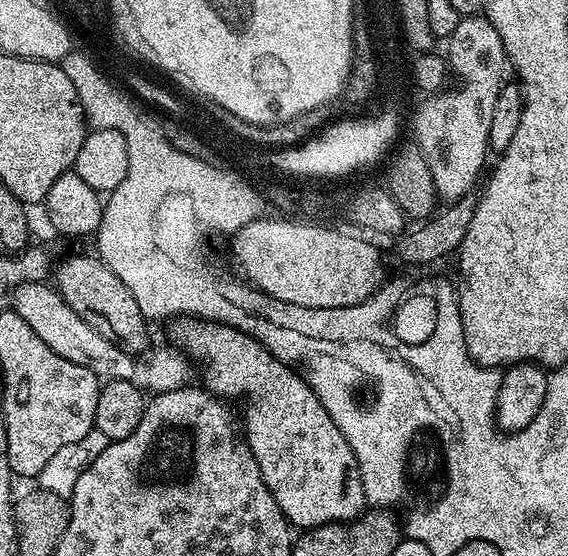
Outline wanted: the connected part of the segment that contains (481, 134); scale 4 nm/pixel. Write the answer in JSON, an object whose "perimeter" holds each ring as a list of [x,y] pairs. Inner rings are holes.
{"perimeter":[[[484,16],[476,18],[462,18],[461,26],[455,28],[455,32],[447,39],[449,54],[447,62],[454,75],[461,74],[461,87],[458,90],[452,88],[444,92],[438,92],[426,97],[420,103],[421,111],[413,122],[413,130],[416,141],[420,143],[422,152],[425,154],[426,164],[434,177],[434,188],[436,193],[446,198],[445,202],[452,204],[457,199],[468,195],[476,184],[481,169],[485,166],[485,154],[490,153],[489,133],[491,132],[491,116],[495,113],[495,100],[499,100],[499,92],[503,85],[505,70],[507,74],[507,55],[499,32],[490,24],[489,19]]]}

